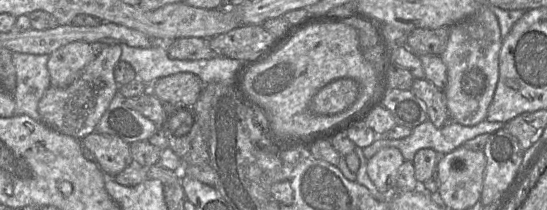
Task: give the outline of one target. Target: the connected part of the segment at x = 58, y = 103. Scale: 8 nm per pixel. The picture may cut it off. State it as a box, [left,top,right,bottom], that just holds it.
[38,44,121,140]

